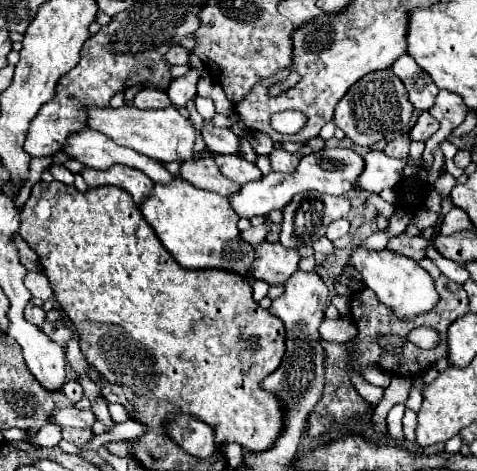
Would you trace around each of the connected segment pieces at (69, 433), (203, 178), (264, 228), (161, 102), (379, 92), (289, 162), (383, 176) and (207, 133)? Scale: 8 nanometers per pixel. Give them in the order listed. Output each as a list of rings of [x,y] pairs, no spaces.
[[[68,427],[68,429],[62,429],[62,437],[74,445],[84,445],[90,437],[92,437],[92,431],[90,429],[74,429],[74,427]]]
[[[210,155],[190,161],[190,163],[182,163],[180,177],[188,179],[188,183],[194,183],[196,187],[202,187],[202,189],[208,189],[208,191],[214,191],[220,195],[230,195],[240,189],[238,183],[226,179],[220,173],[218,165],[214,163],[214,159]]]
[[[264,223],[264,225],[258,225],[258,227],[250,227],[250,229],[242,231],[242,237],[244,237],[244,241],[248,241],[250,245],[260,245],[260,243],[266,239],[268,231],[270,231],[270,227]]]
[[[142,89],[134,97],[134,105],[140,109],[164,109],[164,107],[170,107],[172,101],[166,95],[166,91],[162,93],[160,89]]]
[[[384,69],[384,71],[372,71],[364,75],[346,91],[346,95],[336,105],[334,123],[356,145],[372,147],[380,141],[386,141],[386,137],[402,131],[408,125],[412,111],[414,107],[408,101],[408,91],[402,85],[402,81],[392,73],[392,69]]]
[[[308,147],[300,149],[298,153],[288,153],[284,149],[274,149],[272,155],[270,155],[270,161],[272,161],[272,171],[282,171],[282,173],[294,173],[296,165],[300,163],[300,157],[312,153]]]
[[[370,151],[364,159],[366,167],[356,181],[356,189],[368,193],[380,193],[386,187],[396,187],[400,183],[406,161],[384,157],[382,151]]]
[[[208,121],[204,123],[204,129],[202,129],[202,137],[204,137],[204,143],[210,151],[214,153],[234,153],[234,155],[240,155],[242,157],[242,139],[230,131],[230,129],[218,129],[218,127],[212,127],[208,125]]]

